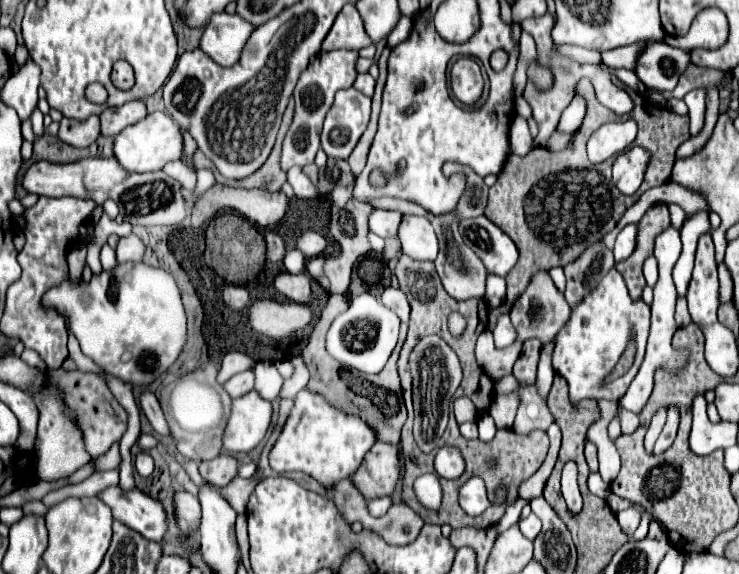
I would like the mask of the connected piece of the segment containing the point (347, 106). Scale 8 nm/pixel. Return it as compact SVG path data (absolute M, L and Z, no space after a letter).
M356 88L336 92L322 130L322 150L332 158L346 160L364 134L370 118L370 98Z

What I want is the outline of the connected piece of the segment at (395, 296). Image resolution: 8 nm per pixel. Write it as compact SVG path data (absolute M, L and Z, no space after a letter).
M388 288L388 290L382 292L380 300L382 300L384 306L388 306L388 308L394 310L396 314L400 314L400 336L398 336L398 342L402 342L402 340L406 338L406 330L408 330L408 314L410 314L406 296L400 292L400 288Z

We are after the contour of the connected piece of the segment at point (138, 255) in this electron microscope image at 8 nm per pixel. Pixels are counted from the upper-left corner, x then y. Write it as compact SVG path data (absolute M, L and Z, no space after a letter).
M136 234L120 238L118 248L116 248L116 256L118 256L120 264L122 262L142 262L144 252L146 252L146 246Z

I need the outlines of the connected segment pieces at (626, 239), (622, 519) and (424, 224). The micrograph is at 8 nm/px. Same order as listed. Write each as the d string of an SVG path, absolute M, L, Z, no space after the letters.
M628 224L622 228L622 232L618 234L616 244L614 244L616 262L626 260L634 252L634 248L636 248L636 224Z
M626 508L626 510L618 512L616 516L618 516L618 522L622 524L622 528L624 528L624 530L628 530L628 534L630 534L632 530L636 530L636 528L638 528L640 512L638 512L636 508Z
M404 214L398 238L402 244L402 252L414 260L434 260L438 252L438 238L434 234L432 224L424 216Z

